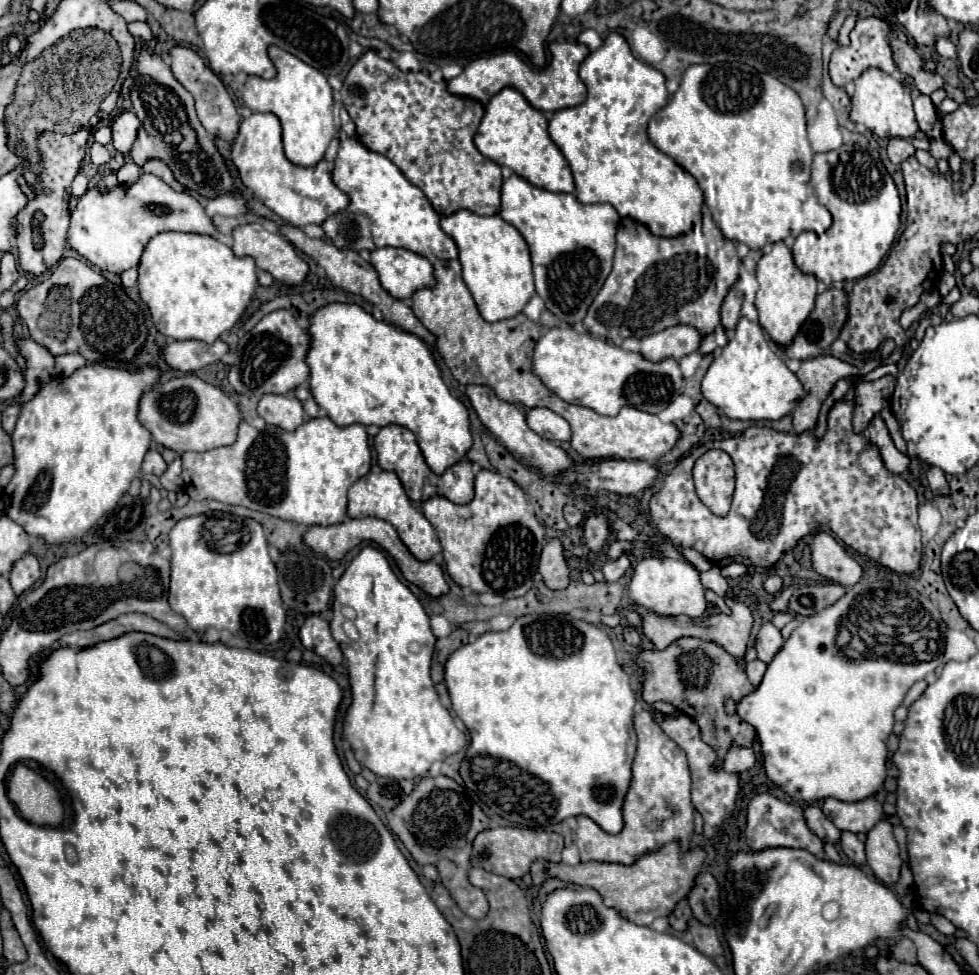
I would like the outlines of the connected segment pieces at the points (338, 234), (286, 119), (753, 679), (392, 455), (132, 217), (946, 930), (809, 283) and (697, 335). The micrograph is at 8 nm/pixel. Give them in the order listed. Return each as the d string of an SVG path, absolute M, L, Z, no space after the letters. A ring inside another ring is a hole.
M341 138L331 176L335 186L349 196L349 206L321 224L325 238L337 248L359 252L395 246L425 258L457 258L455 242L439 226L439 214L421 188L411 184L387 156L365 148L357 138Z
M269 46L269 58L277 68L277 76L271 80L249 76L245 82L243 100L253 112L271 112L279 118L283 126L285 156L295 166L315 166L323 160L329 142L337 134L333 122L333 90L319 70L279 46Z
M751 660L751 662L745 664L745 674L747 674L747 678L749 678L749 682L751 682L753 686L759 686L765 668L767 668L767 666L765 666L761 660Z
M389 424L383 426L381 432L375 436L375 450L377 450L377 460L379 466L383 470L395 472L407 492L407 496L413 502L425 502L433 496L445 496L447 500L455 502L455 504L469 504L473 500L473 480L475 474L471 470L471 462L469 460L459 460L459 464L453 464L451 468L445 470L445 474L435 476L433 472L429 472L429 466L425 464L425 458L421 454L421 448L417 444L417 438L411 430L397 426L397 424Z
M143 174L135 184L119 184L109 192L99 192L99 186L87 188L71 214L67 244L93 266L119 274L131 266L137 266L145 244L155 234L167 230L217 236L213 220L191 194L175 192L155 174Z
M933 914L933 916L931 916L931 924L933 924L941 934L945 934L945 936L953 936L953 934L955 934L955 926L953 926L947 918L943 918L943 916L939 916L939 914Z
M775 242L765 250L761 260L757 262L757 282L759 290L755 296L755 308L759 312L759 324L771 338L771 342L775 342L779 348L787 348L791 346L791 340L797 336L801 324L815 308L817 280L815 276L803 274L793 264L791 250L783 242Z
M679 324L679 326L663 330L663 332L645 336L639 342L641 342L639 352L647 360L657 362L657 360L671 358L671 356L675 360L679 360L679 358L695 352L703 342L703 336L697 328L691 328L687 324Z

